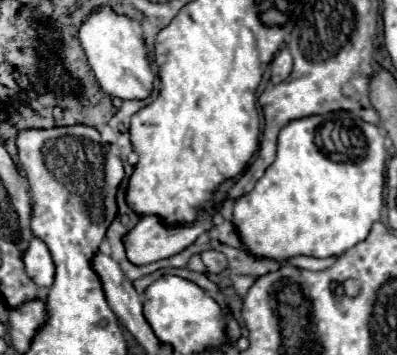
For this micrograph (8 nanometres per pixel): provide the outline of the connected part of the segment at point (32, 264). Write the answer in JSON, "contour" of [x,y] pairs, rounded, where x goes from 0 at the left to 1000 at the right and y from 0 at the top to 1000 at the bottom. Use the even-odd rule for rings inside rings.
{"contour":[[[86,668],[60,713],[60,752],[71,780],[101,803],[101,808],[126,808],[131,786],[136,786],[136,741],[126,724],[126,707],[116,696],[116,685],[96,668]]]}

